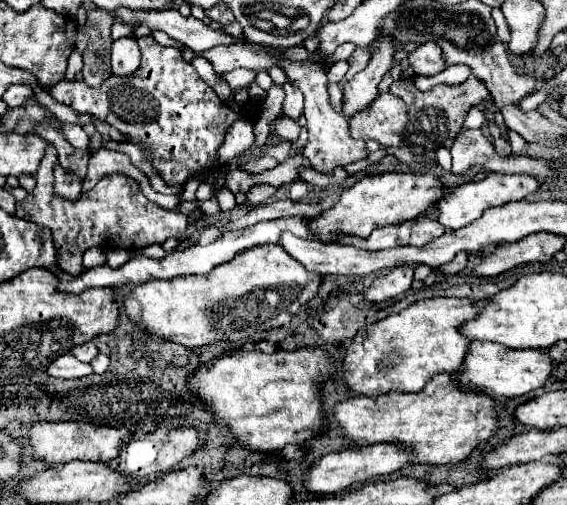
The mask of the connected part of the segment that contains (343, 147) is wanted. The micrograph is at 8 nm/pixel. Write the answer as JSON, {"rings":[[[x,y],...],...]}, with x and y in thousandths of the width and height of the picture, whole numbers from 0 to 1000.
{"rings":[[[510,133],[503,137],[503,149],[513,164],[527,168],[527,176],[538,188],[538,236],[541,236],[541,255],[545,255],[545,279],[534,295],[534,311],[549,319],[549,327],[559,339],[587,339],[594,327],[616,327],[630,323],[651,311],[651,295],[640,279],[619,275],[612,259],[612,236],[601,232],[598,224],[587,220],[580,204],[580,184],[577,184],[577,145],[563,141],[563,133]]]}

